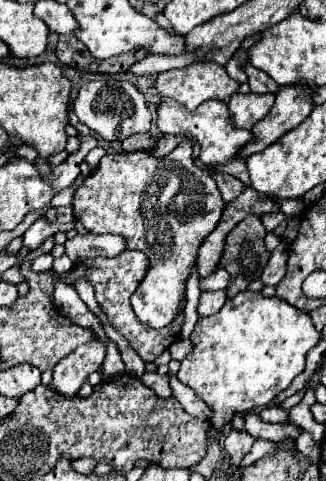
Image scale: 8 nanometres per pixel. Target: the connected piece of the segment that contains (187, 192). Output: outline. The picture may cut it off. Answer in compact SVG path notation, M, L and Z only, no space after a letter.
M183 142L163 158L149 156L147 152L121 152L121 154L109 152L101 158L97 170L89 174L83 180L83 184L75 188L71 202L73 216L77 222L85 226L85 230L119 234L125 238L127 250L141 250L147 256L149 260L147 276L133 294L131 306L139 322L149 324L151 328L157 330L163 328L165 324L171 324L171 320L175 320L175 316L183 312L181 302L185 300L185 284L187 278L191 276L191 268L197 262L199 244L211 230L215 230L225 208L225 202L215 186L215 180L207 170L199 168L193 162L191 150L193 150L191 144Z

